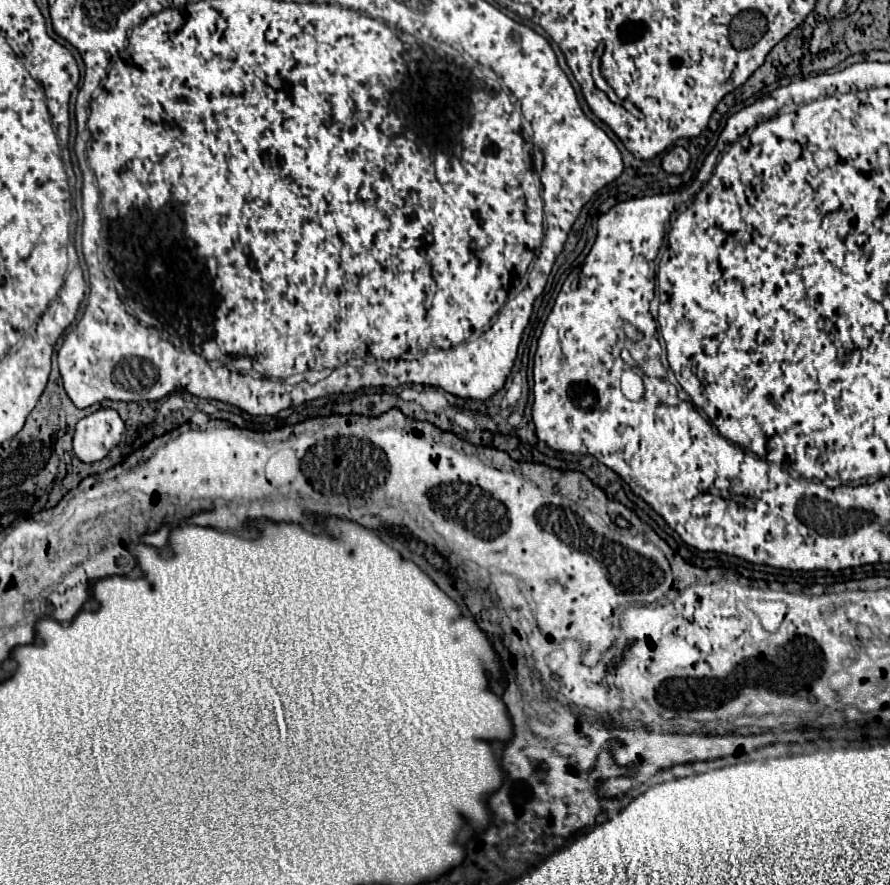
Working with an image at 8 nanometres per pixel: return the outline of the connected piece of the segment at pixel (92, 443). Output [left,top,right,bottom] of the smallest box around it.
[74,409,124,463]

